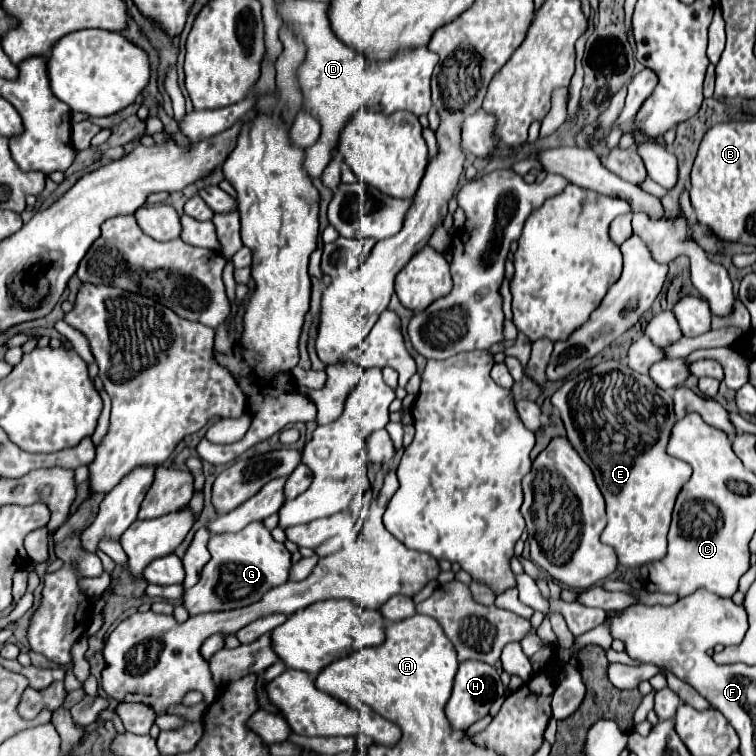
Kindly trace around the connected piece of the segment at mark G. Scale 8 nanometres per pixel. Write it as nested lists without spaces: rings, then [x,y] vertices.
[[[249,523],[239,533],[213,535],[209,539],[209,553],[211,561],[203,567],[199,583],[183,595],[183,607],[191,617],[207,611],[225,611],[251,605],[253,601],[259,601],[263,593],[289,579],[291,553],[283,543],[277,543],[271,537],[263,523]]]

